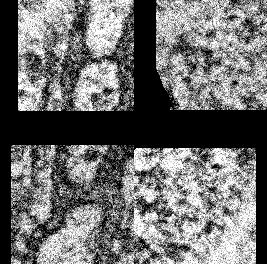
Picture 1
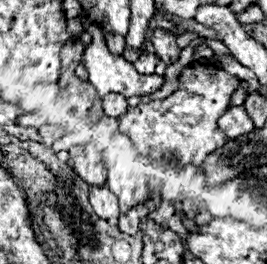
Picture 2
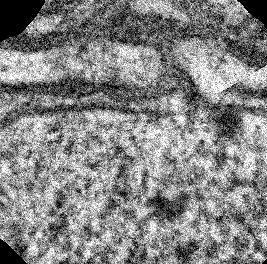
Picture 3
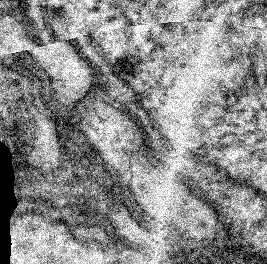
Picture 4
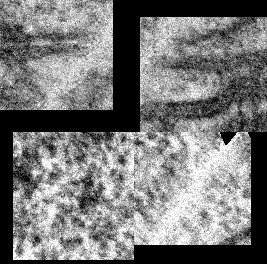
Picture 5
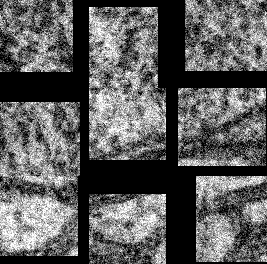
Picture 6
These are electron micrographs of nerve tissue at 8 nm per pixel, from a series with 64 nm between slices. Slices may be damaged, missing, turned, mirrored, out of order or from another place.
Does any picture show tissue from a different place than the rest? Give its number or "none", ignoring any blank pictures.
2

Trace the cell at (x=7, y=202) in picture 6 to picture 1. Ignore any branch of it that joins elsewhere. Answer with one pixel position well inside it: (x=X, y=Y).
(x=70, y=248)

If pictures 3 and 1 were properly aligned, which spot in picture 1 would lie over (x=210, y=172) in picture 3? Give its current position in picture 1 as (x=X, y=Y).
(x=232, y=23)

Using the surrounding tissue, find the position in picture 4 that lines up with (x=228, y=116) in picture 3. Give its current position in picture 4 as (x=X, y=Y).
(x=123, y=68)

